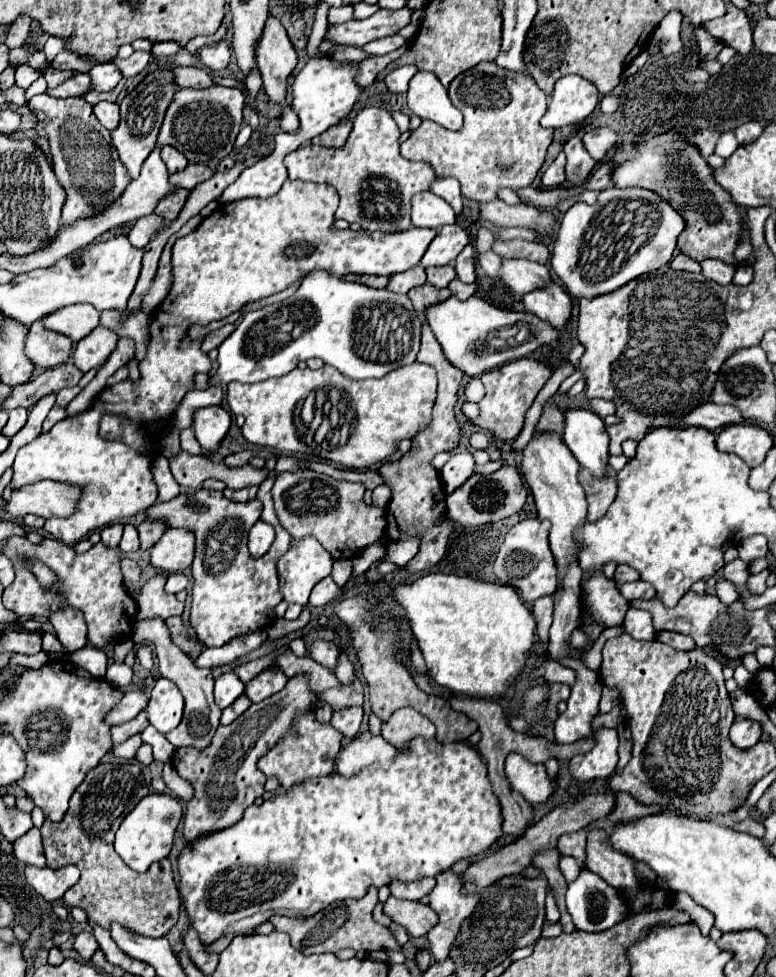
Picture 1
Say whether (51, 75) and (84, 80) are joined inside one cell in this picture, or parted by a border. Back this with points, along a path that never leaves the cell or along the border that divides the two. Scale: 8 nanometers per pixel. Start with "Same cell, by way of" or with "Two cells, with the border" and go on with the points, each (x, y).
Two cells, with the border (49, 88), (57, 87), (61, 82), (64, 82), (66, 79), (69, 79), (71, 76), (74, 76), (75, 72)

